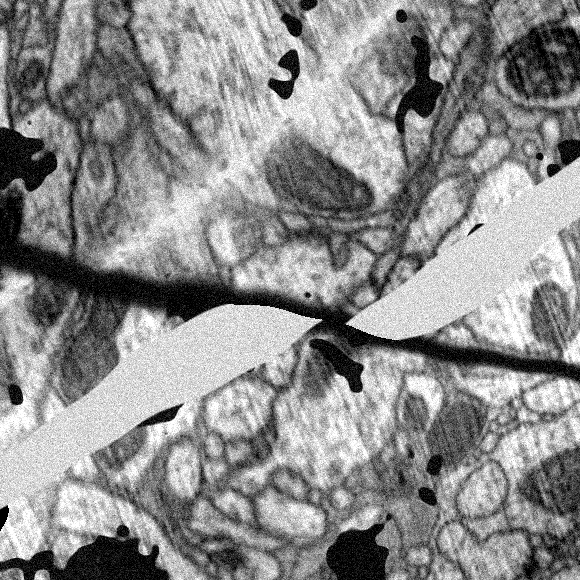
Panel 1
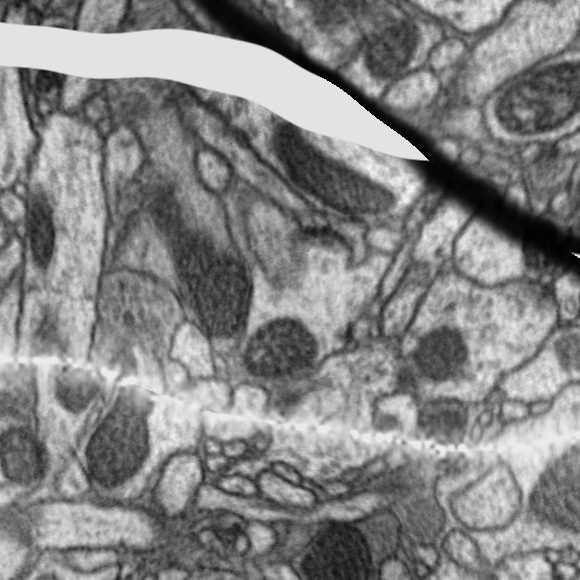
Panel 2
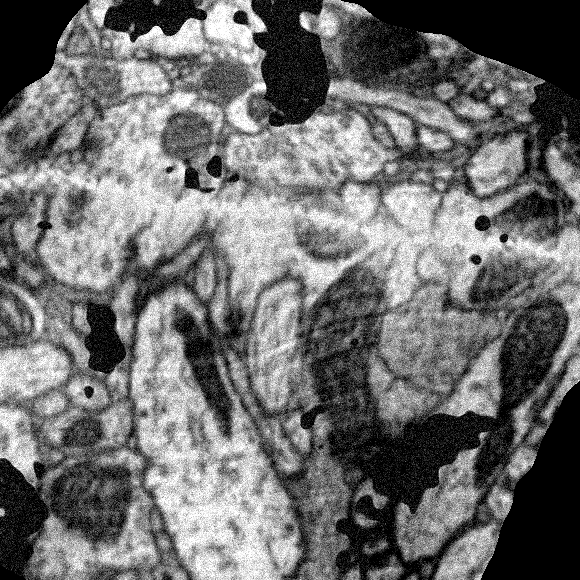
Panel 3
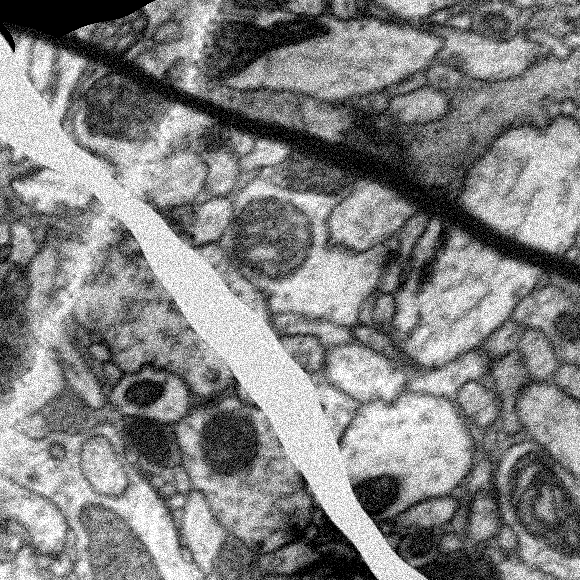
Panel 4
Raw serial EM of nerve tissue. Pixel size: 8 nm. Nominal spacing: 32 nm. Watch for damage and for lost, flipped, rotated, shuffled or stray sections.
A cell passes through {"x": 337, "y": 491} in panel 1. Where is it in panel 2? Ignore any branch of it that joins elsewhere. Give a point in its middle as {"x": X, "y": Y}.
{"x": 340, "y": 490}

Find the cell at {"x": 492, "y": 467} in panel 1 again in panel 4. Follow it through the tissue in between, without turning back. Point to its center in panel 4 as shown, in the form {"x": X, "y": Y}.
{"x": 102, "y": 472}

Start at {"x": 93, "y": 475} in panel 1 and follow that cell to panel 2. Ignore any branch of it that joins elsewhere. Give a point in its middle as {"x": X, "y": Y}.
{"x": 72, "y": 482}

